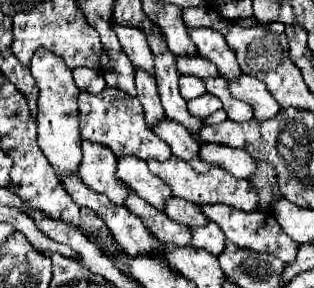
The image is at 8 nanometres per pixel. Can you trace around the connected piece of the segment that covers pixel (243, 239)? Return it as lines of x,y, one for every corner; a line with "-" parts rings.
204,205
202,213
206,215
208,221
214,221
224,231
226,241
232,241
238,247
248,247
248,249
254,249
254,251
268,251
268,253
276,255
278,259
282,259
284,263
296,259
298,243
292,241
282,231
282,227
278,225
278,221
270,213
266,215
262,211
240,211
240,209
228,207
228,205

